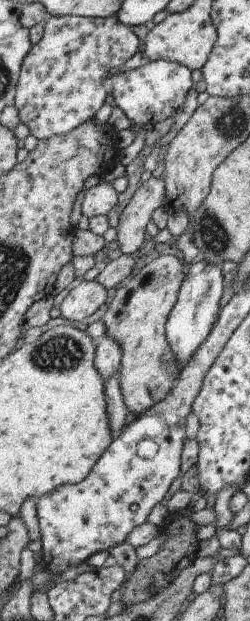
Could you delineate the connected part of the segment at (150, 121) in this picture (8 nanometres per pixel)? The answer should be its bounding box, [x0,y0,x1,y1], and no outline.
[109,60,191,129]

